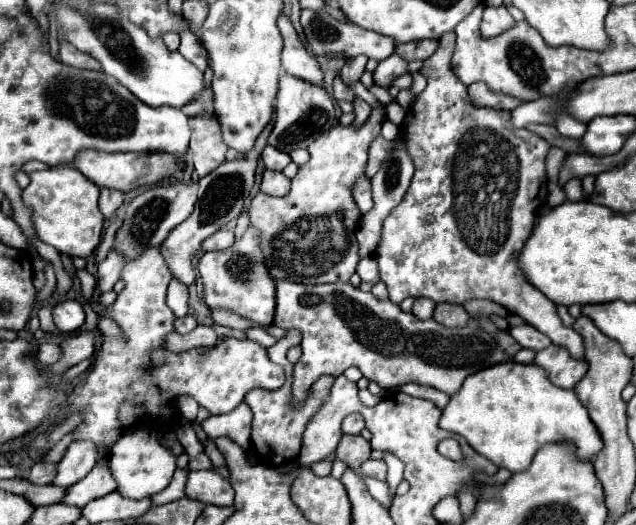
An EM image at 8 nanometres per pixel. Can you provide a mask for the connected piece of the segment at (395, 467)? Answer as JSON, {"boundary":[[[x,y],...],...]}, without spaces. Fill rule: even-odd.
{"boundary":[[[385,453],[385,463],[389,467],[389,475],[387,475],[387,483],[391,493],[395,493],[395,487],[401,483],[403,479],[403,463],[395,457],[391,457],[391,453]]]}

